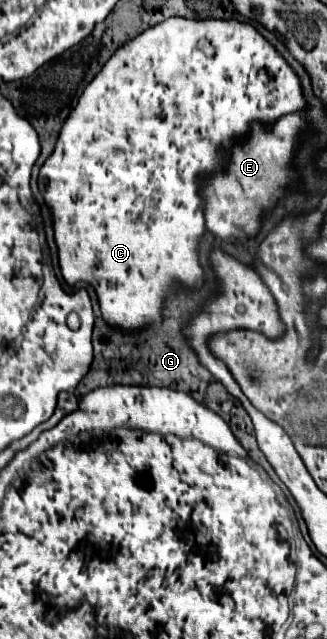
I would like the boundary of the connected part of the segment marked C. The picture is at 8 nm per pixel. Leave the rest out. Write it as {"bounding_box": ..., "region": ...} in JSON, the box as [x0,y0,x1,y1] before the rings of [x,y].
{"bounding_box":[40,18,304,330],"region":[[[170,18],[162,24],[156,24],[142,34],[138,34],[132,42],[124,44],[100,70],[100,74],[86,86],[82,98],[78,100],[72,114],[66,118],[60,138],[52,156],[44,162],[40,170],[40,190],[44,194],[46,204],[54,214],[54,236],[58,244],[60,272],[68,285],[73,286],[79,281],[90,282],[98,294],[100,308],[104,320],[112,326],[124,330],[138,330],[150,322],[160,320],[160,306],[166,294],[174,292],[178,284],[184,286],[200,286],[202,284],[202,268],[198,264],[198,240],[204,234],[204,212],[202,200],[198,194],[198,176],[216,170],[218,158],[228,156],[228,148],[234,140],[240,140],[250,122],[258,120],[264,124],[272,124],[276,118],[288,112],[298,112],[304,108],[304,96],[298,84],[296,74],[284,62],[284,58],[276,52],[276,48],[250,24],[234,22],[234,20],[184,20]]]}

